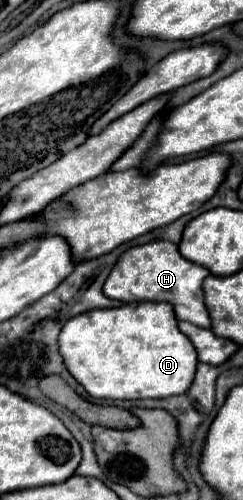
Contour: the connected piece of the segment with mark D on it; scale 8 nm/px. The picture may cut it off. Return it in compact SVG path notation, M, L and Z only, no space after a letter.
M130 303L72 317L60 333L60 353L72 377L96 399L166 399L192 387L198 355L178 329L168 303Z

